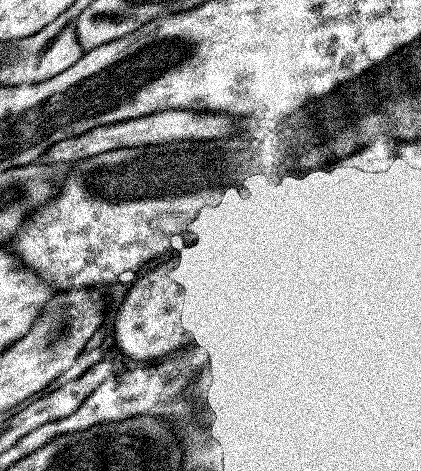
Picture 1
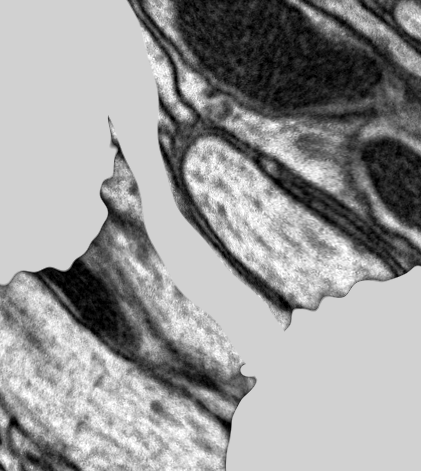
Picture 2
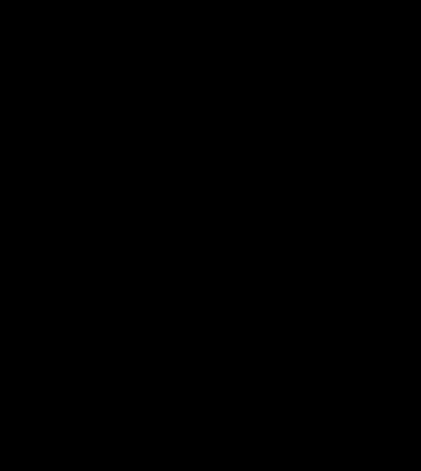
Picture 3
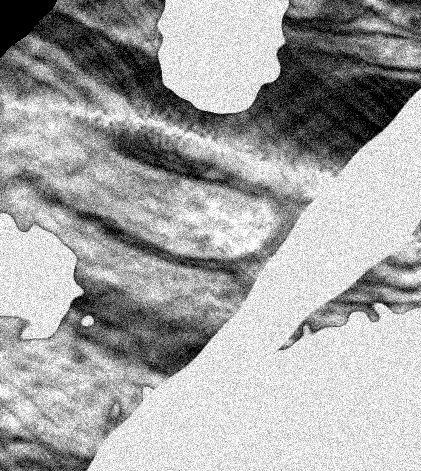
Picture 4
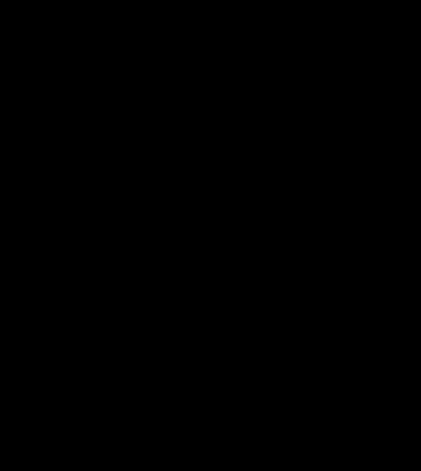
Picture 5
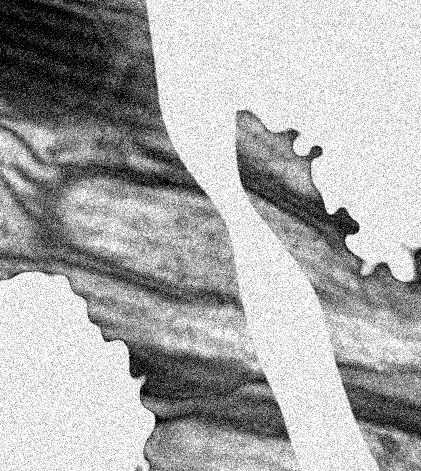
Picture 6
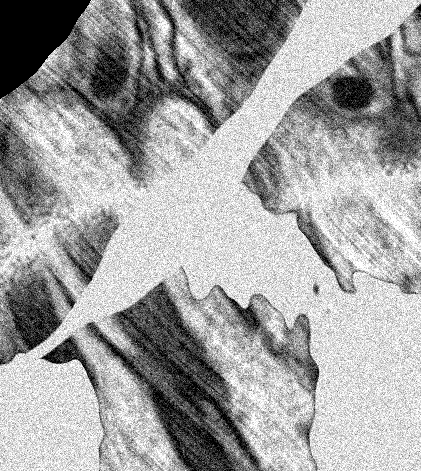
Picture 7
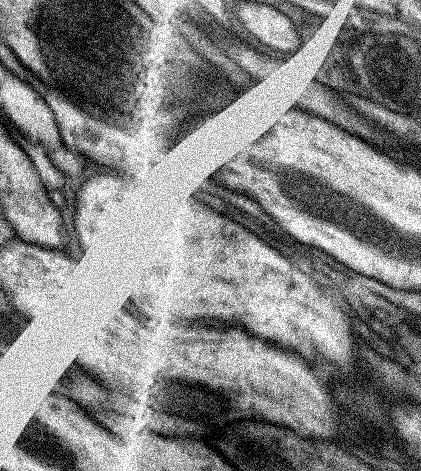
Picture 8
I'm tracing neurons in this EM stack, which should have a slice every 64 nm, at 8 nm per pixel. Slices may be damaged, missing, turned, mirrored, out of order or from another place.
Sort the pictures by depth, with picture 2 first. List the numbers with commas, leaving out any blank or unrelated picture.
2, 4, 8, 6, 1, 7

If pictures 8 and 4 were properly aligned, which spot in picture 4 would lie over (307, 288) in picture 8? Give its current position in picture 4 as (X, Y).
(78, 140)

